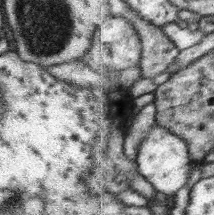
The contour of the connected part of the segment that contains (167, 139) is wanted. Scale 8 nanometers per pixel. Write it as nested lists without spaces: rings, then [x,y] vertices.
[[[154,126],[140,142],[136,155],[137,171],[154,187],[155,190],[174,197],[190,179],[190,167],[196,161],[191,158],[188,142],[179,134],[172,133],[168,128]]]

